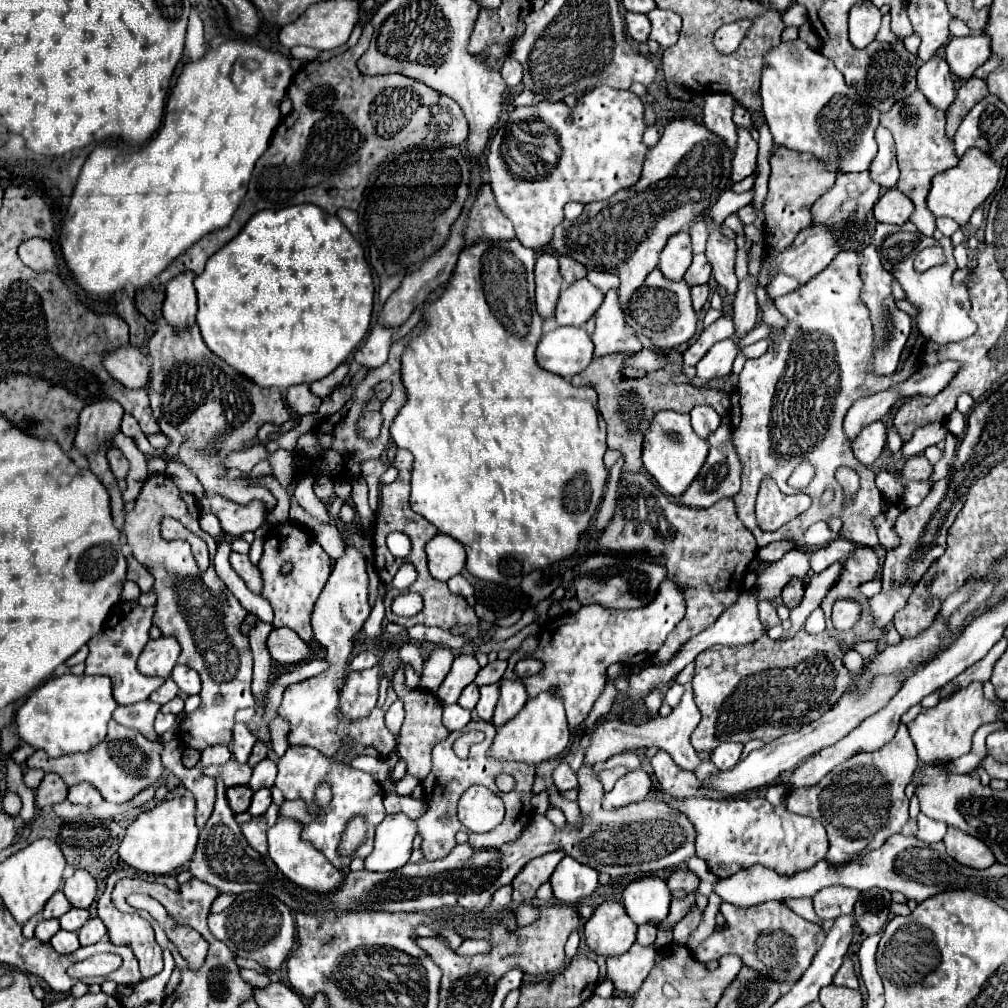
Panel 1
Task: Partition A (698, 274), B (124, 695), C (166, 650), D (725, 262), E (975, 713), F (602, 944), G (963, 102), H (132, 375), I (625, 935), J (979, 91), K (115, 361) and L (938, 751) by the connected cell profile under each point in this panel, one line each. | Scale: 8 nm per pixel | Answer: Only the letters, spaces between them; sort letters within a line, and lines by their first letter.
A
B
C
D
E L
F I
G J
H K

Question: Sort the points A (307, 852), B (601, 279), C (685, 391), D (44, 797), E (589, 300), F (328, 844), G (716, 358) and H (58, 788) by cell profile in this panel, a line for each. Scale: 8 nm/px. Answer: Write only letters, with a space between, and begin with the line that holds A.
A
B
C
D H
E
F
G

